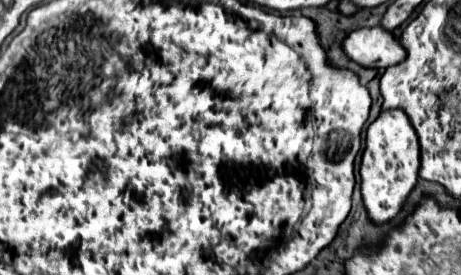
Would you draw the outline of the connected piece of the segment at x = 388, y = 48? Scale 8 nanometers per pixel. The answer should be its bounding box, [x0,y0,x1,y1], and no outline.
[344,26,406,68]

